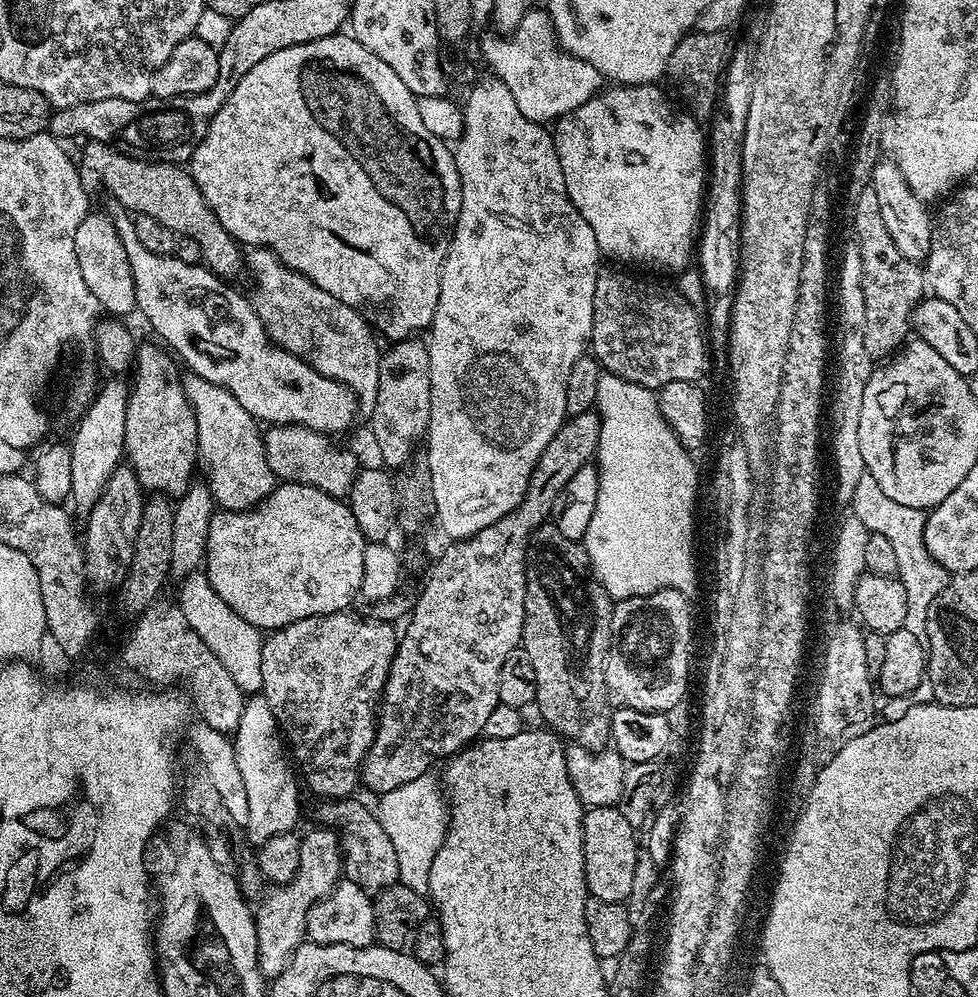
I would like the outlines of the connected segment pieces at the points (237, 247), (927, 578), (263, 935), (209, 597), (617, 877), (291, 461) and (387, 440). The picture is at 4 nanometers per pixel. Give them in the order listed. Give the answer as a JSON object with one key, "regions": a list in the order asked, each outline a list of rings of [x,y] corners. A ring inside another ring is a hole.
{"regions":[[[[87,141],[83,145],[83,167],[100,179],[100,184],[113,196],[119,207],[128,209],[138,216],[149,216],[162,226],[170,226],[177,237],[193,239],[201,250],[201,261],[220,277],[221,281],[235,281],[239,272],[245,271],[241,245],[218,222],[214,210],[192,178],[191,171],[179,164],[161,164],[158,160],[146,160],[135,154],[129,154],[111,144]]],[[[864,473],[854,491],[850,503],[851,511],[862,520],[870,533],[880,533],[893,544],[894,554],[897,555],[897,579],[906,591],[906,622],[904,627],[922,641],[927,641],[926,623],[929,622],[929,610],[933,600],[945,589],[950,574],[929,554],[925,544],[925,524],[927,513],[918,507],[903,506],[888,498],[875,481],[874,476]]],[[[316,826],[313,832],[303,833],[300,836],[298,862],[300,865],[296,871],[296,877],[285,884],[269,887],[254,908],[258,954],[260,955],[260,973],[266,978],[275,978],[282,974],[282,970],[286,970],[286,966],[291,962],[294,953],[300,949],[301,944],[305,943],[308,931],[308,911],[340,883],[342,879],[341,837],[327,826]]],[[[203,571],[190,573],[179,581],[178,586],[180,586],[180,597],[178,597],[180,609],[186,622],[190,622],[190,626],[198,634],[198,638],[202,638],[202,642],[206,642],[210,650],[214,650],[218,662],[226,666],[230,678],[238,682],[238,686],[245,694],[259,693],[262,686],[262,646],[265,642],[261,629],[255,628],[250,622],[246,622],[246,618],[230,610],[230,606],[226,606],[226,602],[222,602],[222,598],[214,594]]],[[[619,807],[590,808],[584,813],[582,822],[582,850],[584,869],[588,883],[588,895],[593,900],[624,904],[634,883],[634,866],[642,848],[636,845],[637,829],[626,822]]],[[[278,424],[266,432],[268,465],[277,481],[314,486],[331,496],[347,497],[358,471],[356,456],[332,442],[333,437],[301,424]]],[[[409,338],[389,343],[383,349],[378,370],[378,398],[372,420],[372,440],[376,443],[379,463],[388,470],[399,470],[417,455],[428,435],[430,422],[430,354],[427,343]]]]}

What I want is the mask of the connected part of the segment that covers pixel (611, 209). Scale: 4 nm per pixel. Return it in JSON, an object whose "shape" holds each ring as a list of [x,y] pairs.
{"shape":[[[656,84],[608,86],[590,97],[582,106],[578,106],[578,110],[570,110],[570,114],[555,121],[554,139],[558,162],[566,178],[566,194],[570,202],[574,202],[578,214],[586,218],[590,230],[594,230],[594,238],[598,238],[601,253],[607,259],[609,256],[620,264],[640,263],[653,268],[656,272],[679,274],[693,263],[694,245],[698,240],[698,225],[702,220],[702,205],[706,199],[706,132],[693,116],[681,110],[675,103],[673,104],[664,97],[663,90]]]}

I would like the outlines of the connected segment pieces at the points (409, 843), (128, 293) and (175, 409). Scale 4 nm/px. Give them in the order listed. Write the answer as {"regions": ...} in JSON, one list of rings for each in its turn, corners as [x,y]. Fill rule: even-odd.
{"regions":[[[[429,774],[422,778],[414,778],[414,782],[406,782],[406,786],[398,786],[398,790],[390,790],[379,797],[380,805],[375,805],[376,819],[382,830],[390,837],[394,846],[394,854],[398,854],[399,883],[410,886],[418,895],[428,896],[430,882],[430,866],[434,866],[434,858],[444,844],[448,833],[448,802],[446,793],[439,779]]],[[[89,211],[86,218],[82,218],[82,226],[76,228],[74,234],[74,254],[78,258],[78,270],[82,272],[82,279],[86,286],[90,286],[90,294],[98,298],[101,309],[116,318],[127,317],[127,312],[137,311],[136,295],[134,294],[134,274],[130,274],[130,262],[126,258],[126,246],[122,246],[122,238],[118,238],[118,230],[112,224],[111,215]]],[[[141,343],[136,349],[126,406],[124,455],[127,467],[134,470],[145,493],[179,498],[194,478],[192,467],[195,469],[198,464],[198,432],[194,412],[184,393],[182,376],[175,372],[177,361],[159,343],[156,344]]]]}

